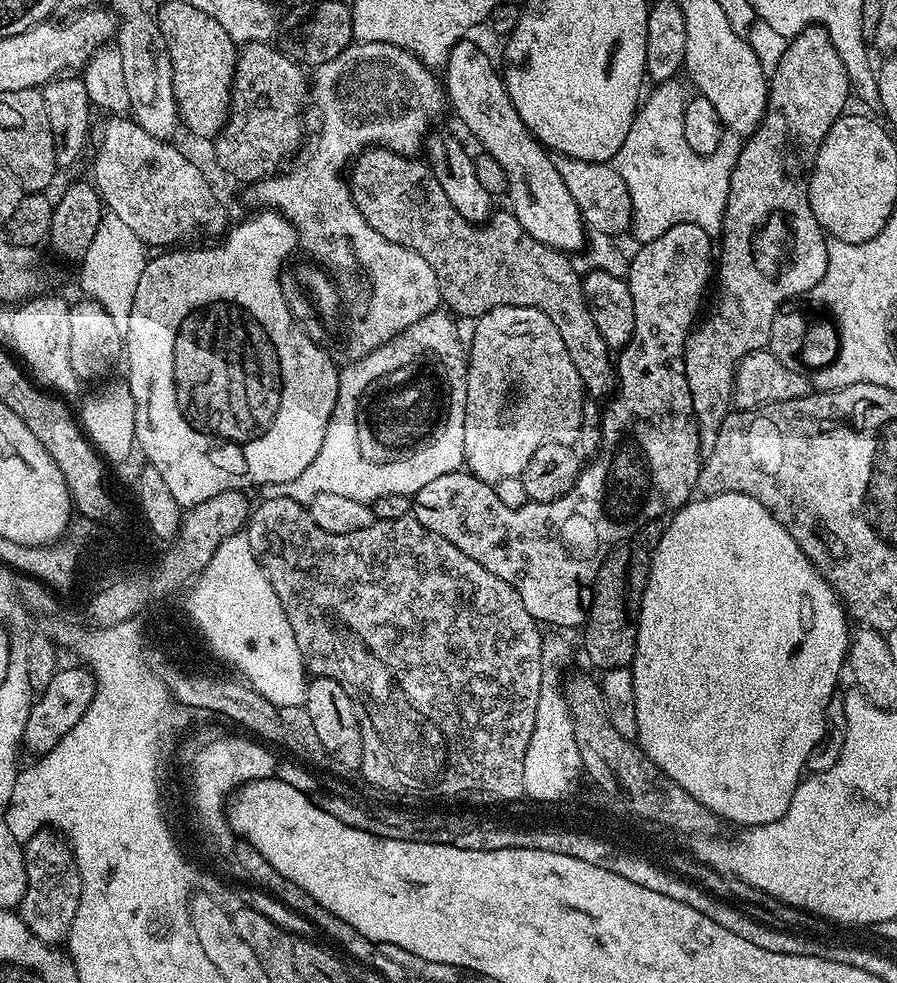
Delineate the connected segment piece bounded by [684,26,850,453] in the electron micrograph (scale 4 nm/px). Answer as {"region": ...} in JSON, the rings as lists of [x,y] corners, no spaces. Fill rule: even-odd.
{"region":[[[803,28],[797,36],[787,41],[781,61],[770,73],[768,108],[755,134],[743,141],[743,148],[730,178],[730,194],[722,229],[724,241],[721,244],[719,241],[718,244],[718,275],[714,280],[716,301],[713,302],[708,317],[706,312],[698,327],[689,332],[684,347],[686,382],[694,402],[700,447],[705,453],[714,450],[714,442],[718,442],[718,430],[722,430],[722,422],[733,407],[732,383],[740,359],[749,356],[751,352],[767,349],[770,325],[777,312],[787,305],[784,303],[803,292],[804,295],[811,293],[812,288],[822,282],[822,274],[826,274],[828,240],[818,218],[814,218],[808,197],[808,182],[818,150],[826,134],[830,134],[830,126],[834,126],[838,117],[845,115],[847,108],[844,107],[848,104],[848,96],[850,100],[846,66],[842,66],[842,58],[834,42],[830,42],[825,28]]]}

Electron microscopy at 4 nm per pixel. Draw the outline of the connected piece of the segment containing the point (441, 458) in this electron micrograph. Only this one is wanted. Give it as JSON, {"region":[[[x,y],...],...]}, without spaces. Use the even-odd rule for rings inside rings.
{"region":[[[373,348],[372,352],[364,357],[363,360],[353,360],[347,365],[348,369],[340,372],[340,385],[338,386],[338,398],[334,410],[330,414],[330,422],[326,426],[326,438],[322,438],[322,450],[318,450],[318,458],[285,484],[266,484],[262,489],[263,499],[270,498],[290,498],[294,502],[302,505],[312,503],[318,494],[338,494],[345,498],[354,498],[363,504],[369,503],[383,496],[390,494],[402,494],[403,496],[415,497],[422,486],[427,486],[429,482],[434,482],[434,478],[442,478],[442,474],[461,471],[465,467],[464,458],[464,427],[466,426],[466,374],[468,368],[460,368],[460,360],[452,360],[452,368],[449,371],[444,368],[432,368],[428,365],[428,372],[434,372],[434,392],[436,398],[454,398],[450,420],[442,424],[440,430],[422,430],[414,438],[402,438],[406,442],[398,442],[398,458],[394,458],[394,444],[386,444],[380,436],[380,416],[382,408],[370,408],[368,402],[368,392],[374,386],[366,386],[374,376],[378,374],[390,374],[390,376],[400,376],[408,370],[414,370],[414,364],[403,367],[390,367],[388,364],[396,364],[396,360],[388,360],[388,352],[382,352],[378,348]]]}

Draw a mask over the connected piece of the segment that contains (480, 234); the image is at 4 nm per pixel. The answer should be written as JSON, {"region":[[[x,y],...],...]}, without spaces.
{"region":[[[367,148],[352,161],[351,172],[350,187],[354,204],[366,222],[370,222],[370,226],[374,226],[382,238],[398,246],[406,246],[430,262],[430,270],[434,270],[434,278],[438,278],[441,301],[449,313],[460,318],[475,318],[498,306],[526,306],[542,310],[542,314],[546,314],[546,318],[558,326],[558,334],[562,334],[562,342],[566,342],[570,362],[574,362],[574,370],[578,370],[578,378],[582,378],[585,393],[592,398],[601,398],[604,395],[607,397],[615,389],[613,353],[590,318],[581,273],[576,273],[575,266],[568,261],[571,259],[565,253],[538,242],[538,238],[530,238],[530,234],[522,230],[518,218],[508,210],[497,211],[487,224],[466,222],[466,218],[462,218],[462,214],[450,206],[442,186],[438,186],[438,178],[434,178],[427,163],[416,156],[403,156],[389,148]]]}

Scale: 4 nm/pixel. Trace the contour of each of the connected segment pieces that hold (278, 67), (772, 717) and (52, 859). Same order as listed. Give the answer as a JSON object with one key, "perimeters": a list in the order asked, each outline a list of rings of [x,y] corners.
{"perimeters":[[[[250,42],[239,49],[232,79],[230,115],[224,129],[214,140],[217,166],[222,171],[229,172],[234,179],[241,180],[241,185],[244,186],[257,184],[260,180],[277,175],[285,161],[299,149],[306,131],[302,117],[310,96],[309,73],[279,47],[271,48],[272,46],[268,42]]],[[[718,494],[707,498],[693,498],[667,521],[662,542],[651,549],[652,569],[648,585],[640,603],[638,642],[630,665],[634,678],[634,710],[638,713],[636,740],[641,750],[690,798],[702,802],[721,821],[739,826],[774,822],[786,814],[790,798],[806,772],[808,755],[824,737],[828,723],[828,704],[837,695],[836,683],[840,680],[848,658],[850,617],[836,591],[820,577],[820,572],[802,554],[798,542],[774,518],[762,502],[746,494]]],[[[41,828],[23,845],[26,862],[26,894],[18,905],[18,915],[35,937],[53,946],[63,943],[73,925],[81,901],[81,874],[72,848],[55,829]]]]}

